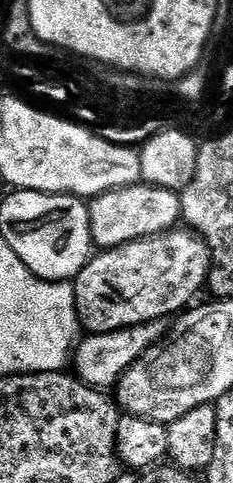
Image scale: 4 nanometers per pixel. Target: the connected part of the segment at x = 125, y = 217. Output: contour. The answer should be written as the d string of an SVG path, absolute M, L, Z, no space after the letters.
M134 185L119 191L108 191L92 200L89 224L94 248L110 249L127 246L150 237L160 237L176 228L182 218L181 195L160 186Z

